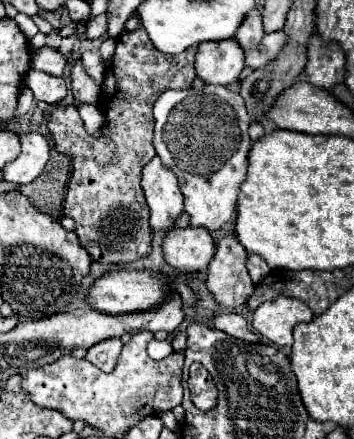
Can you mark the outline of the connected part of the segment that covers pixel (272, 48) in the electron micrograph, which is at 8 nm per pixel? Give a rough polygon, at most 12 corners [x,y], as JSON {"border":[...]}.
{"border":[[284,30],[266,34],[246,54],[246,66],[266,66],[284,50]]}

